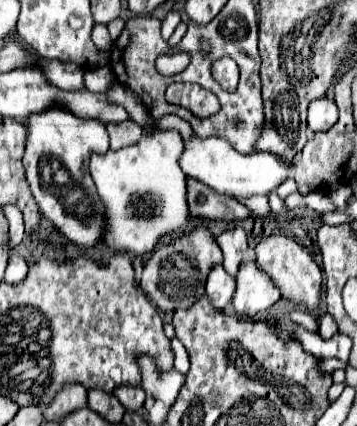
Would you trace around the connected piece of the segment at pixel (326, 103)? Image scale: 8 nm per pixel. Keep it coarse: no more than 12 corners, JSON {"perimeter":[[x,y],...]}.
{"perimeter":[[323,97],[309,107],[309,127],[327,131],[337,121],[335,101]]}

